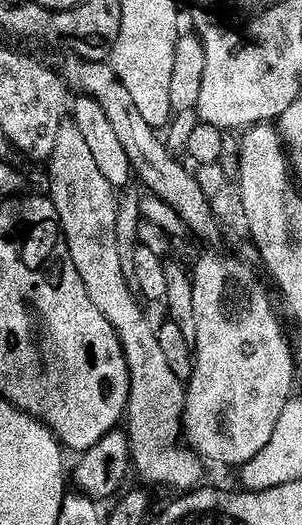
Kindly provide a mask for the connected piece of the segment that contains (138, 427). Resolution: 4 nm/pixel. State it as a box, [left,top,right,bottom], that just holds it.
[47,119,205,495]

